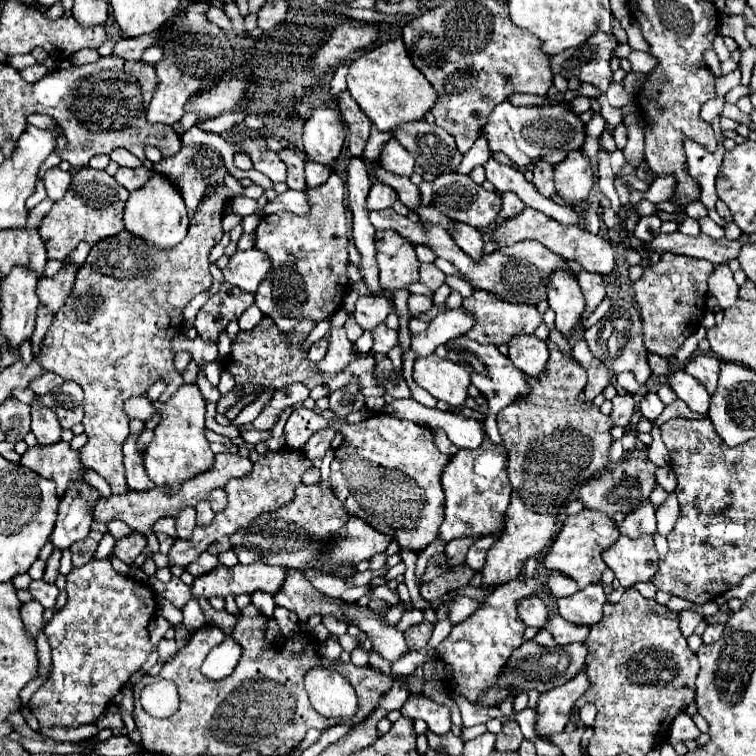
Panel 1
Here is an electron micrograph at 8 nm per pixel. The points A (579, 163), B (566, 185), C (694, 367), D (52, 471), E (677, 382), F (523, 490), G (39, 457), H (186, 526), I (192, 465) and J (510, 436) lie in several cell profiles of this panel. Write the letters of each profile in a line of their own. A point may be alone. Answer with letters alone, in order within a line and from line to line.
A B
C
D G
E
F J
H
I

